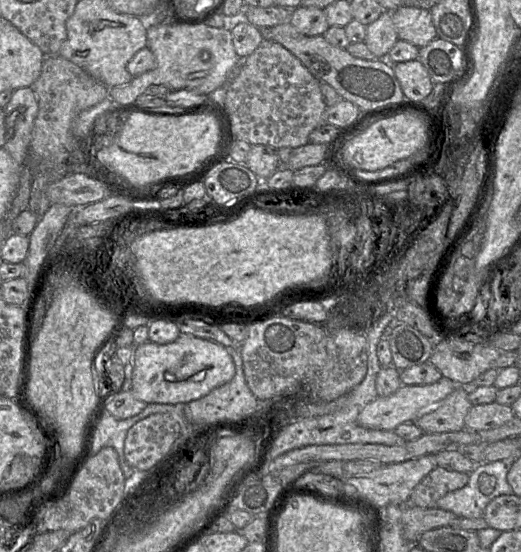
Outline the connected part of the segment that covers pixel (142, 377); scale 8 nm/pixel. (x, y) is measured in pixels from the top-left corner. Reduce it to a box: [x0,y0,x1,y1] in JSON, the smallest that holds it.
[131,333,235,404]

